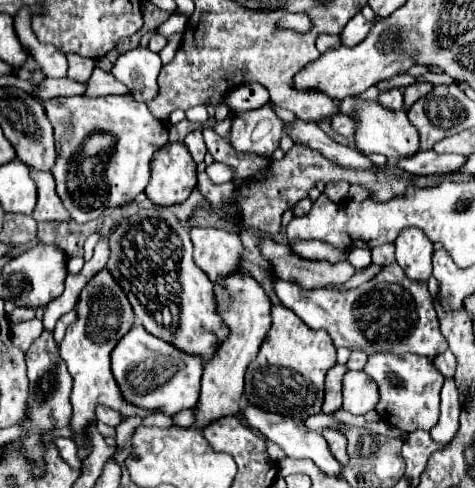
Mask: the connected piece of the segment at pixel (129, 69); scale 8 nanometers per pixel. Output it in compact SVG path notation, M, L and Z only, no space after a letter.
M136 47L118 57L112 75L124 85L128 85L134 99L148 101L158 93L156 79L160 69L162 61L158 53L150 51L148 47Z

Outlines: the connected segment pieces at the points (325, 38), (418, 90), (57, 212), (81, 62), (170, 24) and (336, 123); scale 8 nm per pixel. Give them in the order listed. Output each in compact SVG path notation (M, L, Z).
M320 35L316 39L316 47L318 47L320 53L326 53L328 49L334 49L334 47L340 47L340 45L342 45L342 41L340 41L338 35Z
M414 83L414 85L410 85L410 87L406 87L402 93L404 93L404 109L408 111L414 103L416 103L416 99L420 99L420 97L424 97L426 93L430 93L432 91L432 85L430 83Z
M32 171L30 175L38 187L38 203L36 203L32 217L36 221L66 221L68 211L64 209L60 197L56 195L52 173L50 171L40 171L40 173Z
M68 53L66 57L68 57L68 65L70 65L68 67L68 77L74 79L74 81L88 81L96 61L80 57L80 55L74 55L74 53Z
M176 9L176 11L170 13L168 21L158 27L158 33L164 35L164 37L170 37L172 33L180 33L180 31L186 29L186 21L188 21L188 17Z
M338 113L332 119L332 129L344 137L352 137L356 133L356 117L346 115L346 113Z

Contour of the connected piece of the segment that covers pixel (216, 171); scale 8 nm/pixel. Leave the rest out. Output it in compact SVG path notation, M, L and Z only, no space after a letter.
M214 162L210 166L207 166L205 171L210 179L216 184L231 181L235 174L233 168L218 162Z

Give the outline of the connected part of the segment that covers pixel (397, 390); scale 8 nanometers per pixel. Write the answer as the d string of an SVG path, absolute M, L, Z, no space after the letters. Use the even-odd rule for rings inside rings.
M374 353L370 355L364 373L372 377L380 387L380 401L376 405L378 415L396 425L398 429L412 433L418 429L432 429L440 417L440 389L444 377L436 371L430 359L420 355L394 355L394 353Z

